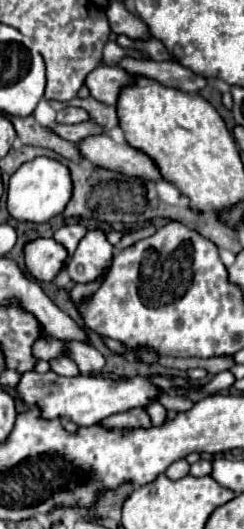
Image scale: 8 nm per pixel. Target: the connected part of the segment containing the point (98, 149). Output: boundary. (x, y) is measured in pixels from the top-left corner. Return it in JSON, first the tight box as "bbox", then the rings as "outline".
{"bbox":[77,133,161,181],"outline":[[[107,133],[91,135],[91,139],[83,139],[83,143],[77,143],[77,147],[81,157],[97,167],[111,169],[127,177],[161,181],[159,169],[147,155],[127,143],[115,143]]]}

